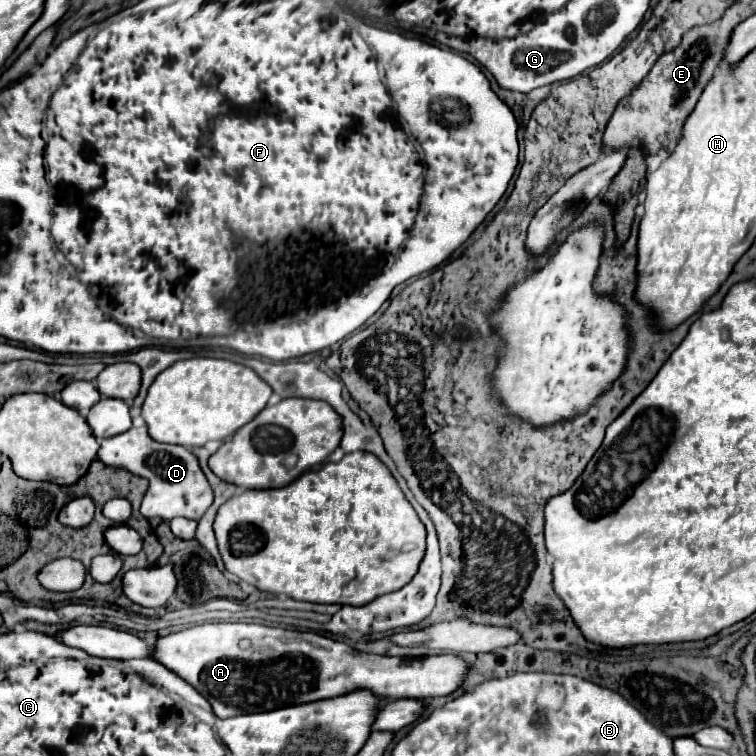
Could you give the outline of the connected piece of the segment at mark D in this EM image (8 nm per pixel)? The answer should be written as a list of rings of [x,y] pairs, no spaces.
[[[146,426],[130,428],[128,432],[124,432],[120,436],[102,440],[100,450],[98,450],[98,460],[106,466],[124,468],[136,476],[148,474],[144,478],[148,478],[150,488],[148,488],[148,492],[142,500],[142,508],[140,508],[140,512],[146,518],[160,516],[162,520],[172,520],[176,516],[184,516],[184,518],[200,520],[200,516],[204,516],[204,512],[210,508],[210,504],[214,500],[212,488],[210,488],[204,472],[200,470],[198,458],[184,446],[154,442],[148,436]]]

